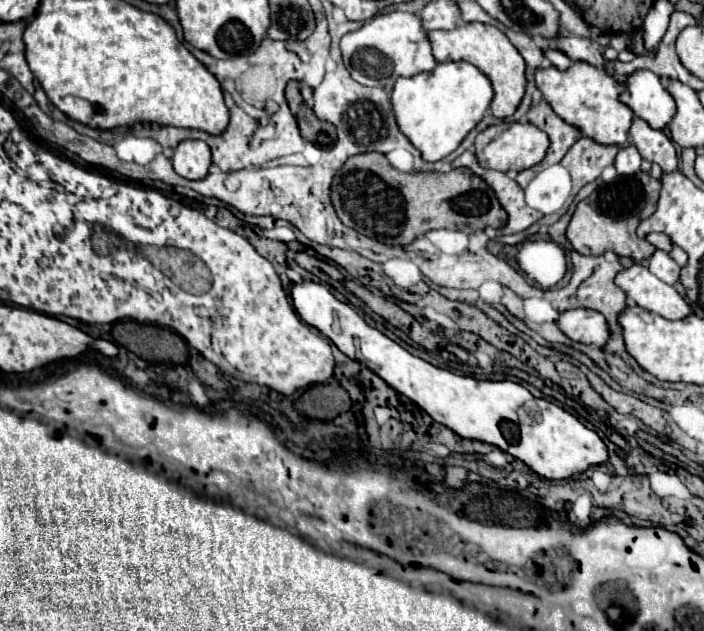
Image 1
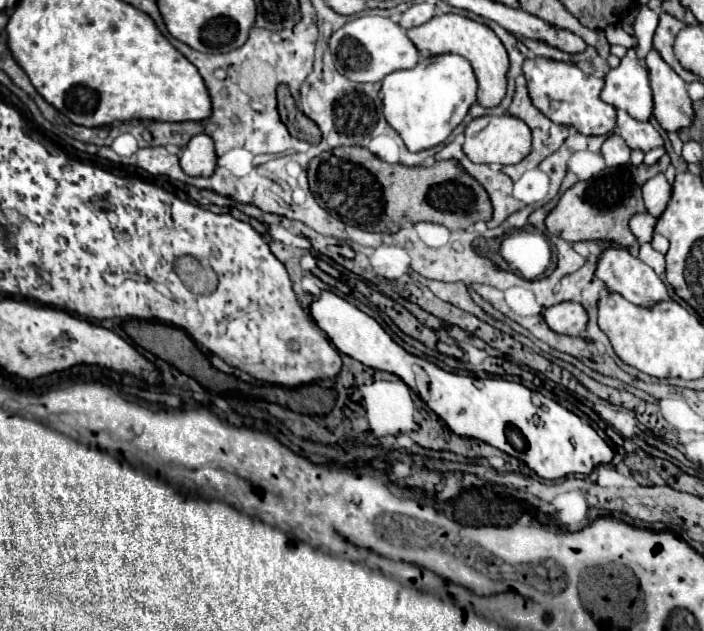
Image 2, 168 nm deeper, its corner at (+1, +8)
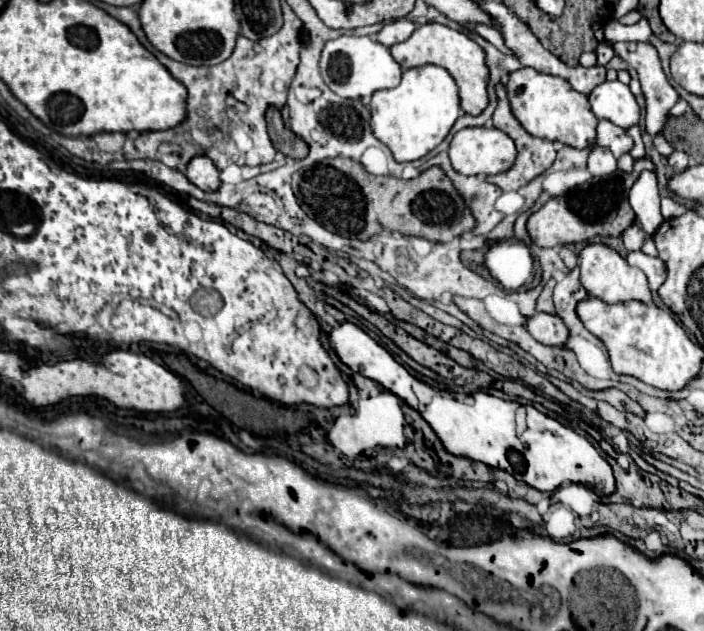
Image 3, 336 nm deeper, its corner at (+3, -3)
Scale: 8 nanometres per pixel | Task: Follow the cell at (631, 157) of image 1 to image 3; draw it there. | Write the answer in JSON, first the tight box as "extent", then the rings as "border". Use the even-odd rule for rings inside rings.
{"extent":[588,147,616,177],"border":[[[592,147],[588,155],[588,171],[598,177],[610,175],[616,171],[616,157],[610,155],[610,151],[606,151],[604,147]]]}

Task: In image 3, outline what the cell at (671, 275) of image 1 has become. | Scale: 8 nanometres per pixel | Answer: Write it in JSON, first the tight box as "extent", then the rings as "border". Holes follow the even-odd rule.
{"extent":[626,251,666,293],"border":[[[632,251],[626,255],[626,261],[646,273],[648,287],[652,289],[652,293],[666,281],[666,263],[662,259],[644,255],[642,251]]]}

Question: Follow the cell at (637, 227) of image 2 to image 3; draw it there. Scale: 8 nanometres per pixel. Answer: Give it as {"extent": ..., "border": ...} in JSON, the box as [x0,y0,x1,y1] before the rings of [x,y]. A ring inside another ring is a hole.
{"extent":[622,225,648,251],"border":[[[630,225],[630,227],[622,233],[624,247],[626,247],[628,251],[638,251],[638,249],[642,247],[642,243],[644,243],[646,237],[648,237],[648,235],[646,235],[642,229],[638,229],[636,225]]]}

